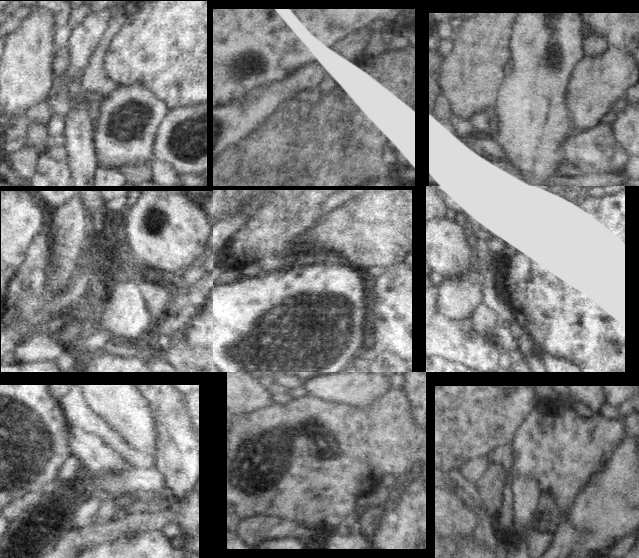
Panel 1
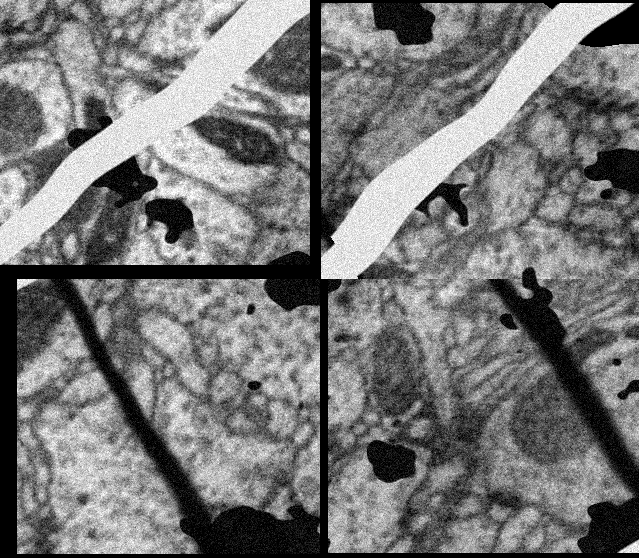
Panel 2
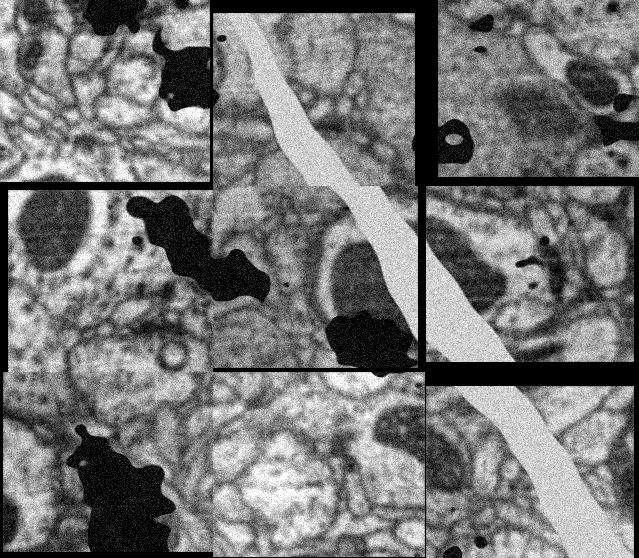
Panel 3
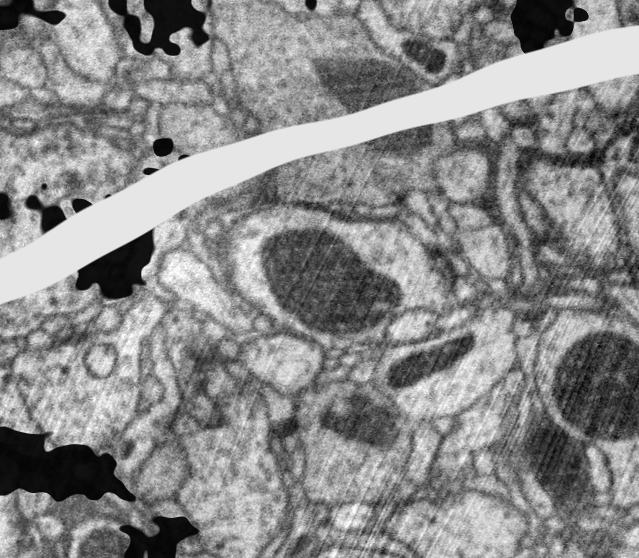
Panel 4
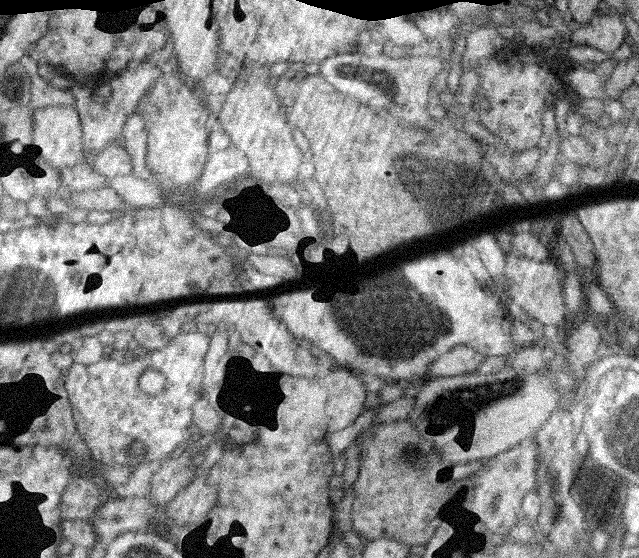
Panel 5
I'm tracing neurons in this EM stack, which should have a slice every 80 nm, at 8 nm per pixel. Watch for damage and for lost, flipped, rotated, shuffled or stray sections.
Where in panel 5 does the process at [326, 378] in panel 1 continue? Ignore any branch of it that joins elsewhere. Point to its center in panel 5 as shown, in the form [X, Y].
[274, 514]

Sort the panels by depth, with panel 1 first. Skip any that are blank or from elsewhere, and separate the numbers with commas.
1, 3, 4, 5, 2

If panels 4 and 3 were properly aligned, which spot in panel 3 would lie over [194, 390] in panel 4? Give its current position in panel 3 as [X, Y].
[262, 392]

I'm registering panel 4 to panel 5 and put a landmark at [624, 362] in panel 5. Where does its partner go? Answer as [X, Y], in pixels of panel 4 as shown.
[569, 308]

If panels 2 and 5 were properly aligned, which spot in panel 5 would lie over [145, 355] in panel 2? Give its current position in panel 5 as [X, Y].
[220, 314]

